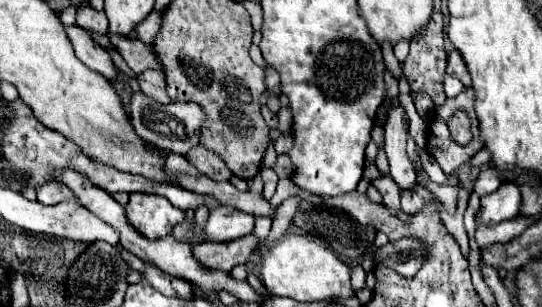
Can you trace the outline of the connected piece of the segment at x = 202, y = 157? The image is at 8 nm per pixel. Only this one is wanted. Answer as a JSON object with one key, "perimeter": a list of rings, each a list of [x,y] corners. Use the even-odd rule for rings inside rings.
{"perimeter":[[[200,144],[196,148],[192,148],[192,152],[188,152],[186,160],[192,166],[196,166],[202,174],[210,176],[212,180],[230,180],[230,176],[232,176],[232,172],[226,168],[224,160],[220,160],[220,156],[216,152],[206,150]]]}

